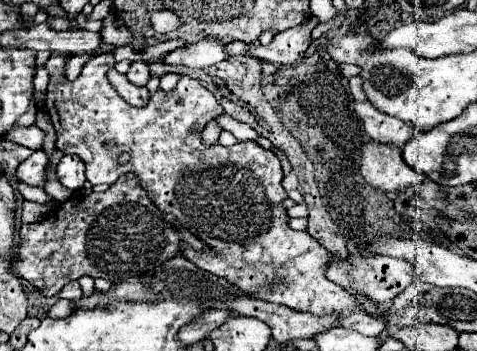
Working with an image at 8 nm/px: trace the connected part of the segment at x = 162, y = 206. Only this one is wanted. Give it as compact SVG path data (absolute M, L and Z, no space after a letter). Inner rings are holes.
M54 53L46 61L44 67L50 73L50 83L46 89L44 105L58 135L56 147L62 153L78 155L86 163L86 177L92 185L112 185L120 175L132 171L140 179L140 185L154 199L156 207L166 215L166 221L170 221L170 225L174 225L176 219L178 225L186 227L211 249L210 253L200 253L183 243L181 255L199 269L206 269L212 275L228 279L252 297L280 303L294 311L306 311L316 317L346 319L350 317L350 313L362 309L356 295L326 277L326 265L330 265L330 257L334 255L318 245L318 241L314 241L308 233L288 227L288 213L282 207L286 191L282 187L282 167L278 157L272 151L262 149L256 141L242 141L232 147L222 147L218 143L206 147L202 143L202 133L198 129L206 127L212 117L222 113L220 103L206 87L202 87L196 79L188 75L180 75L176 89L168 93L158 89L150 95L144 107L132 107L130 103L122 101L122 97L118 97L116 89L106 79L106 71L116 63L112 53L102 53L90 59L90 63L82 67L80 79L74 81L66 79L68 59L68 55ZM104 145L110 145L112 151L102 149ZM120 151L130 153L130 163L120 165L116 161L116 153Z

